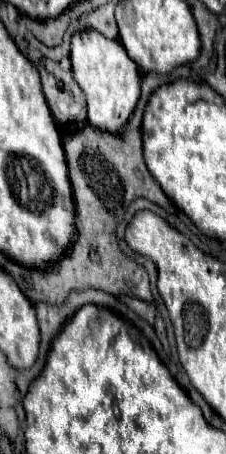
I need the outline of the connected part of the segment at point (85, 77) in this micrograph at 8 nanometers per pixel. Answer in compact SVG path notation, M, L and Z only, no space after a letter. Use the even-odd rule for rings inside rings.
M82 30L72 36L70 60L72 60L72 74L80 84L88 102L90 126L94 126L100 132L122 134L140 98L140 82L142 82L140 68L132 62L132 58L128 58L124 46L118 40L110 40L94 30Z

